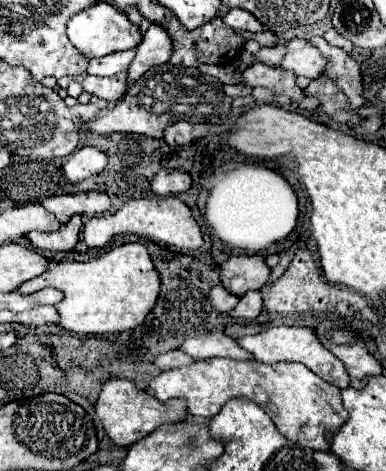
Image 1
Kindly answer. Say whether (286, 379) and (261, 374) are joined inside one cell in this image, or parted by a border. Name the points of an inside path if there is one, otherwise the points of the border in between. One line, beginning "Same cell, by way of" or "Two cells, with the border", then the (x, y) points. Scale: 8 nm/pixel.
Same cell, by way of (273, 376)

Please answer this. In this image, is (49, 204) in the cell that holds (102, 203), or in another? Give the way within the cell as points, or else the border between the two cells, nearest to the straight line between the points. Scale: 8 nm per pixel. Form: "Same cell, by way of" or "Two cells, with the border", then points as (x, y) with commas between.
Same cell, by way of (75, 206)

